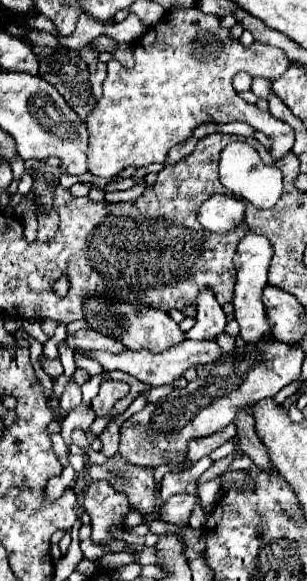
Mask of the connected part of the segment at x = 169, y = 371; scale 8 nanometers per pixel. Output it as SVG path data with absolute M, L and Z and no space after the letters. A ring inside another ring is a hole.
M183 341L175 347L169 347L167 351L163 353L151 353L151 351L121 351L121 353L109 353L109 351L85 351L89 357L93 357L97 363L101 363L101 367L105 371L123 371L123 373L129 373L133 377L137 377L139 381L143 383L149 383L149 385L171 385L177 377L181 377L185 373L185 369L189 367L197 367L197 365L207 365L207 363L213 363L217 361L223 351L219 349L219 345L215 341Z

